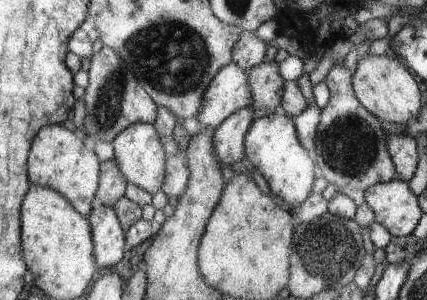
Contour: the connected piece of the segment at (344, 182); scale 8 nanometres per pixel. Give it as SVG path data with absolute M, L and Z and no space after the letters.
M344 65L332 66L325 84L330 91L328 104L321 110L316 131L315 163L319 175L336 184L340 193L356 202L365 204L365 193L369 187L396 178L397 169L388 151L388 136L382 129L380 118L370 114L358 100L353 89L353 75Z

